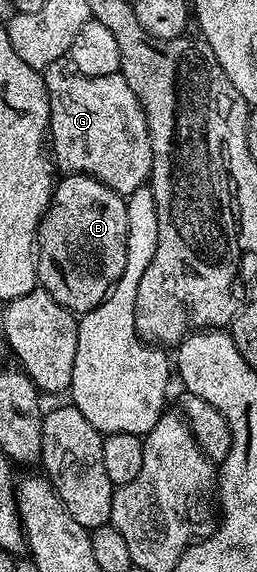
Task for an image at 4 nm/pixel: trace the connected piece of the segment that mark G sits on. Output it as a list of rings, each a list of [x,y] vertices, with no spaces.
[[[64,57],[52,60],[52,64],[48,64],[45,70],[41,71],[41,76],[48,88],[48,142],[52,147],[52,158],[57,169],[66,174],[92,176],[123,196],[129,196],[136,192],[136,188],[147,185],[152,168],[152,140],[141,102],[136,93],[132,92],[132,88],[128,88],[128,80],[124,80],[122,73],[112,76],[84,76],[84,72],[80,72],[76,64],[70,62],[69,57]]]

